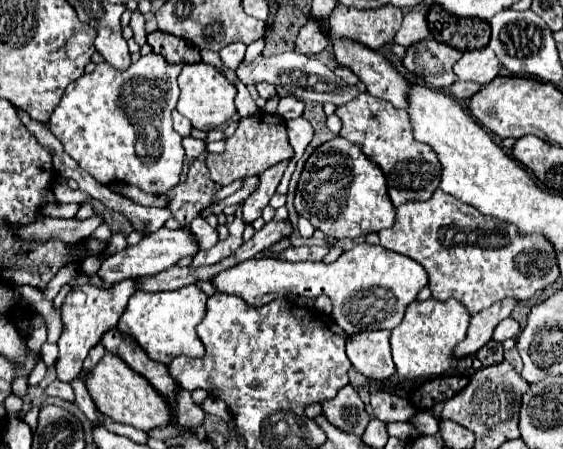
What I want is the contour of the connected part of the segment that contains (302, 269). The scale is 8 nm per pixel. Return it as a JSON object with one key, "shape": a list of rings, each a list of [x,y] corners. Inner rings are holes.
{"shape":[[[359,244],[347,252],[343,252],[333,264],[325,262],[287,262],[279,258],[251,258],[245,262],[239,262],[237,266],[223,270],[221,274],[211,278],[213,286],[219,292],[241,296],[249,306],[265,306],[273,302],[275,298],[285,298],[287,294],[299,294],[305,298],[317,298],[321,294],[329,296],[333,302],[333,318],[337,326],[341,326],[349,336],[363,332],[363,330],[393,330],[401,320],[405,308],[417,298],[417,294],[427,286],[427,274],[423,266],[419,266],[415,260],[391,252],[383,246],[371,246],[371,244]]]}

